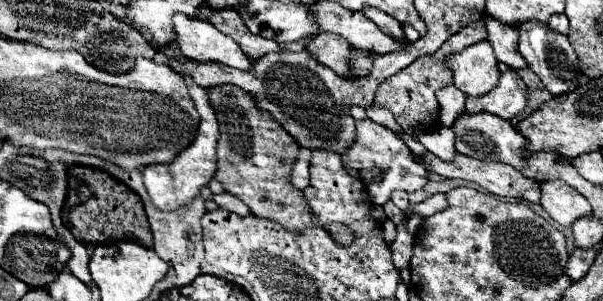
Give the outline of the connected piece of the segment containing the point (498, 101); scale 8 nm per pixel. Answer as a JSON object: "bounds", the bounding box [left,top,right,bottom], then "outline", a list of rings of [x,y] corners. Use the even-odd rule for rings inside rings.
{"bounds":[468,70,526,120],"outline":[[[508,70],[500,76],[500,84],[492,92],[480,98],[468,98],[468,112],[490,112],[500,116],[502,120],[512,120],[524,110],[526,104],[526,85],[514,70]]]}

